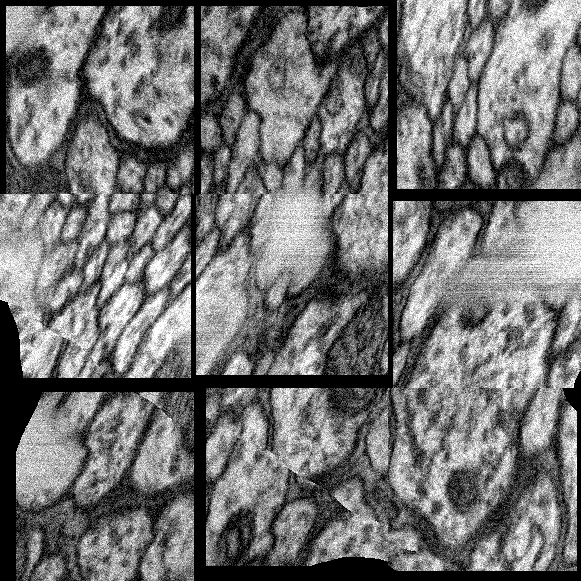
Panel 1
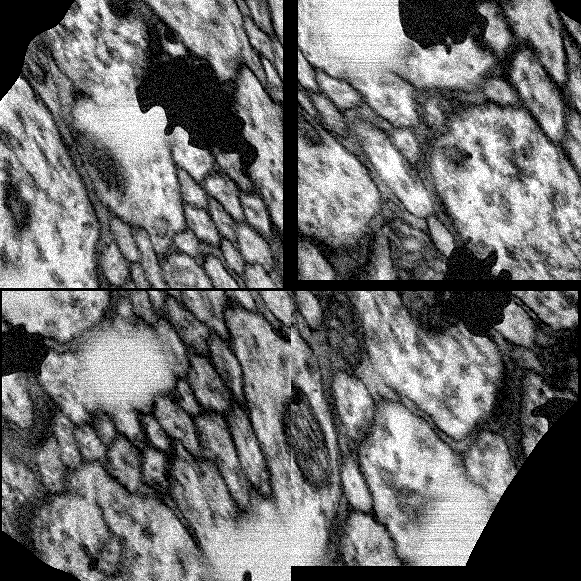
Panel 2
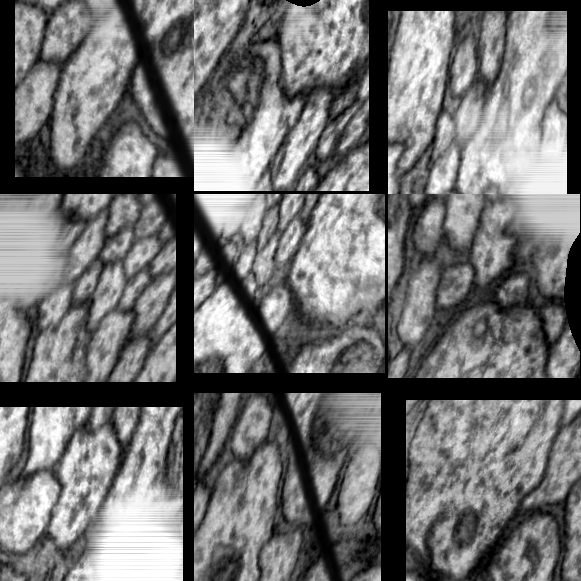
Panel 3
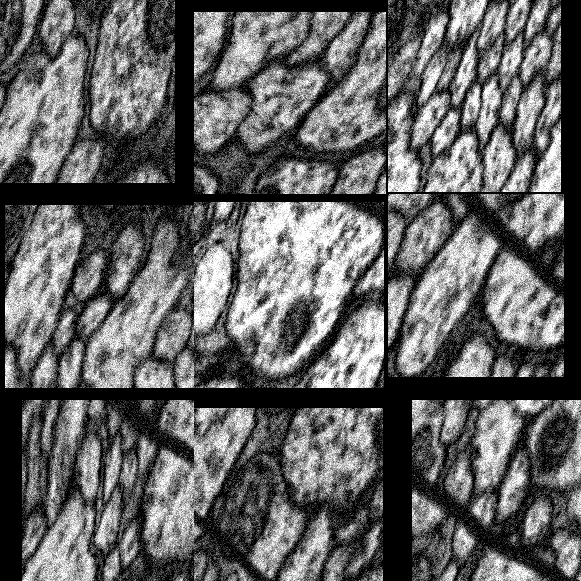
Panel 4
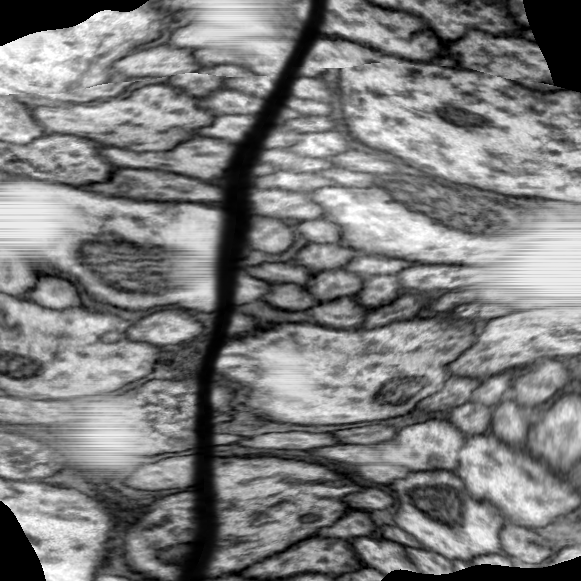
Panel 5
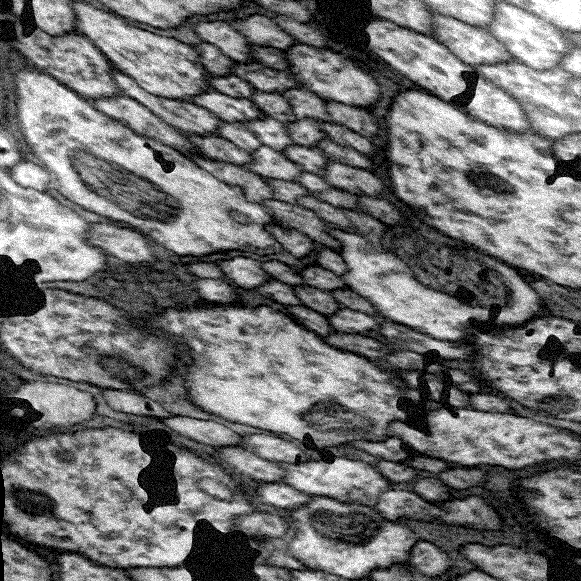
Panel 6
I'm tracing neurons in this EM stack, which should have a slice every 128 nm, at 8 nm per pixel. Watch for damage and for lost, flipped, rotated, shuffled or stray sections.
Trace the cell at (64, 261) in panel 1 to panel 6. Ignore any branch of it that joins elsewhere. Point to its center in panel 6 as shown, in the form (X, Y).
(234, 46)

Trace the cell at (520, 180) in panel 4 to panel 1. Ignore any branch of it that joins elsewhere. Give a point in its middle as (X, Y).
(130, 340)

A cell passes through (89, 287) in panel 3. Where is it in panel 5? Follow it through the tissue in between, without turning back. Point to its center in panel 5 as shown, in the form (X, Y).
(227, 102)

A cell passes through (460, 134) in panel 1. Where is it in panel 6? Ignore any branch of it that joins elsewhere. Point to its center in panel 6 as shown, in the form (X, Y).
(396, 473)

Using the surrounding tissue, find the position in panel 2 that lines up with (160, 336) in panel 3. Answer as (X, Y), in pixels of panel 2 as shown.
(254, 418)

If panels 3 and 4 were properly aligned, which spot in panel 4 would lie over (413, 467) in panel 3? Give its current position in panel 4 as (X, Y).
(241, 250)

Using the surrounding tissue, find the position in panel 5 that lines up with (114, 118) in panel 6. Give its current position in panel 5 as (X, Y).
(101, 196)

